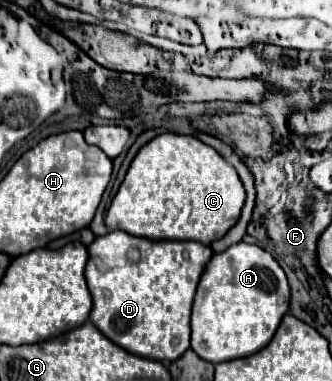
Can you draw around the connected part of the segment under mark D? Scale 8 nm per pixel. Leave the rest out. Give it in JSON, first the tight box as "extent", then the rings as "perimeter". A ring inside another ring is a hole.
{"extent":[86,230,214,362],"perimeter":[[[114,230],[106,236],[96,238],[88,246],[88,254],[90,258],[86,264],[86,282],[94,300],[90,322],[108,340],[116,342],[118,346],[124,346],[124,350],[128,350],[130,354],[152,358],[158,362],[172,362],[180,358],[190,348],[190,308],[200,274],[214,254],[212,248],[194,240],[146,240]],[[130,254],[138,254],[138,258],[134,260],[130,258]]]}

